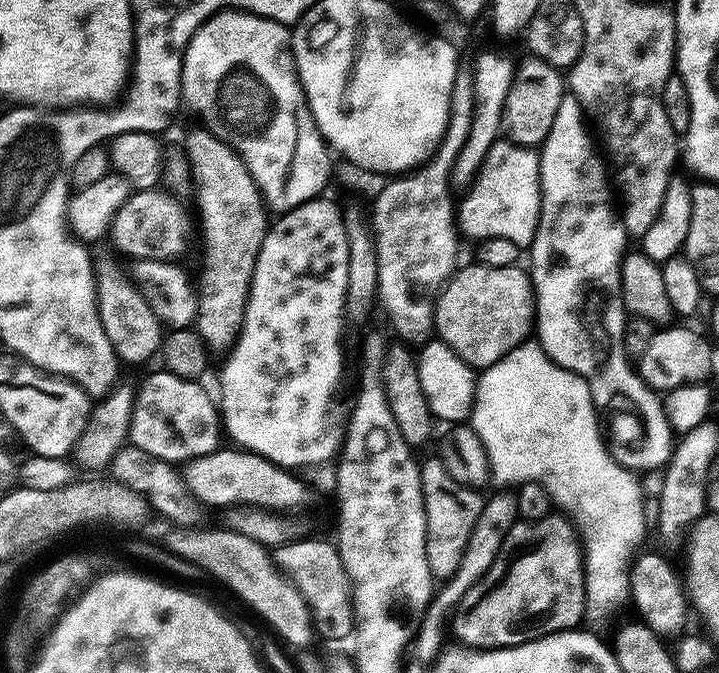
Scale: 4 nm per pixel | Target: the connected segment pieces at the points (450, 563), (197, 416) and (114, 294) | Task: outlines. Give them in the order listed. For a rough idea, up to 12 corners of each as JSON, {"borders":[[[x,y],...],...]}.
{"borders":[[[438,458],[420,464],[426,564],[445,582],[485,497]],[[163,370],[135,393],[131,447],[173,466],[217,451],[218,404]],[[96,260],[96,305],[117,357],[155,357],[162,321],[112,260]]]}

